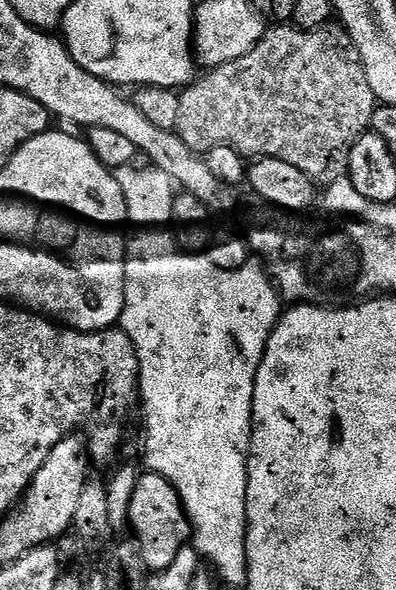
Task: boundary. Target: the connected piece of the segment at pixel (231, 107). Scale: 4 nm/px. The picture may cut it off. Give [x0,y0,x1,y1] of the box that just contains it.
[175,25,378,185]

